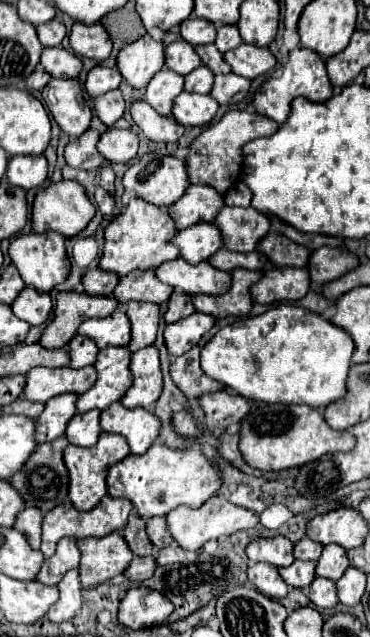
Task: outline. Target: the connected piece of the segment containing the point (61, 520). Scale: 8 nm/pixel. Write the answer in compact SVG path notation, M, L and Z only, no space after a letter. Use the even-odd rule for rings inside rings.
M105 496L93 510L89 512L79 512L73 508L71 502L63 502L61 506L55 506L53 510L49 510L43 518L43 534L41 534L41 552L49 558L55 554L55 546L61 538L89 538L89 536L105 536L109 532L115 532L115 530L123 530L125 528L125 522L129 518L129 512L131 512L133 504L127 502L127 500L121 500L121 498L111 498L111 496Z

